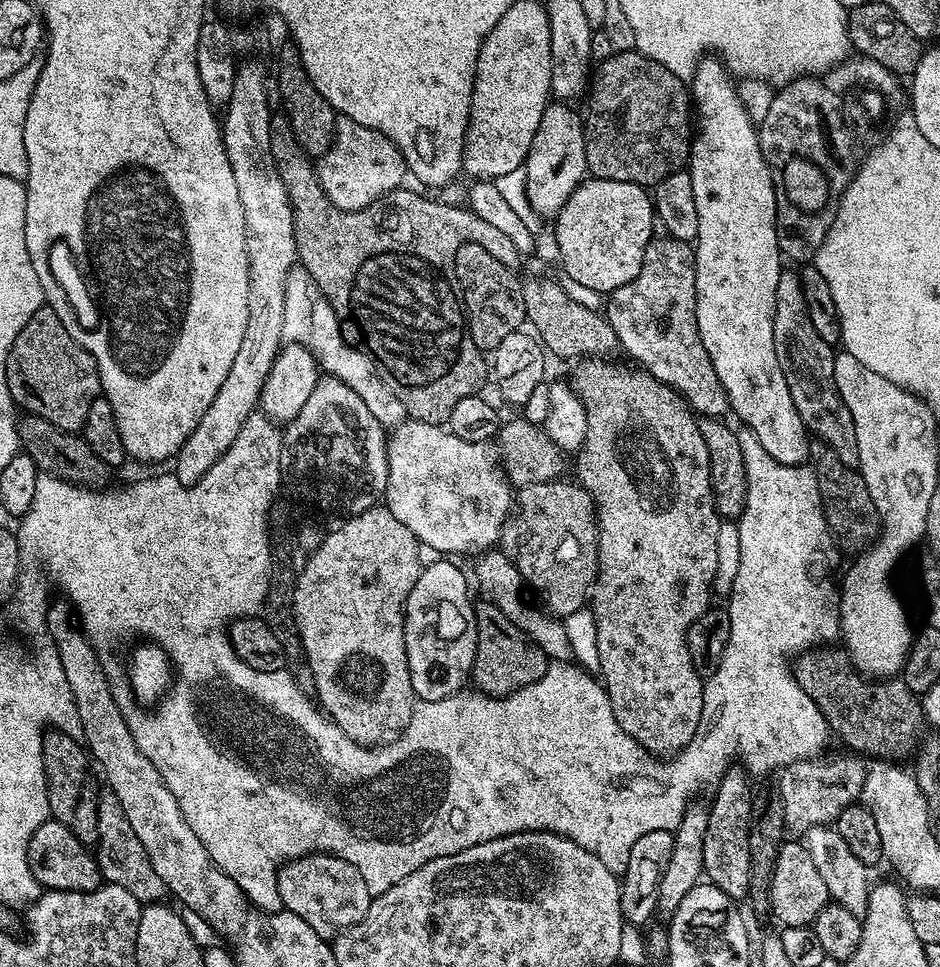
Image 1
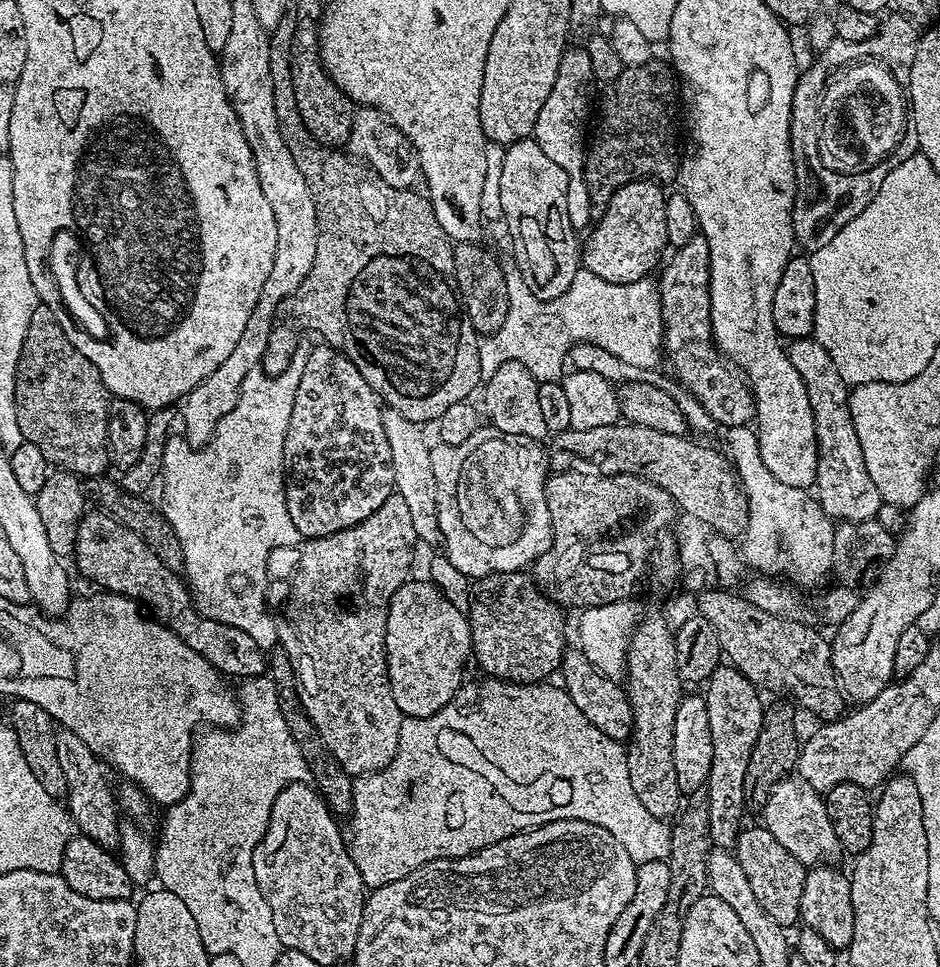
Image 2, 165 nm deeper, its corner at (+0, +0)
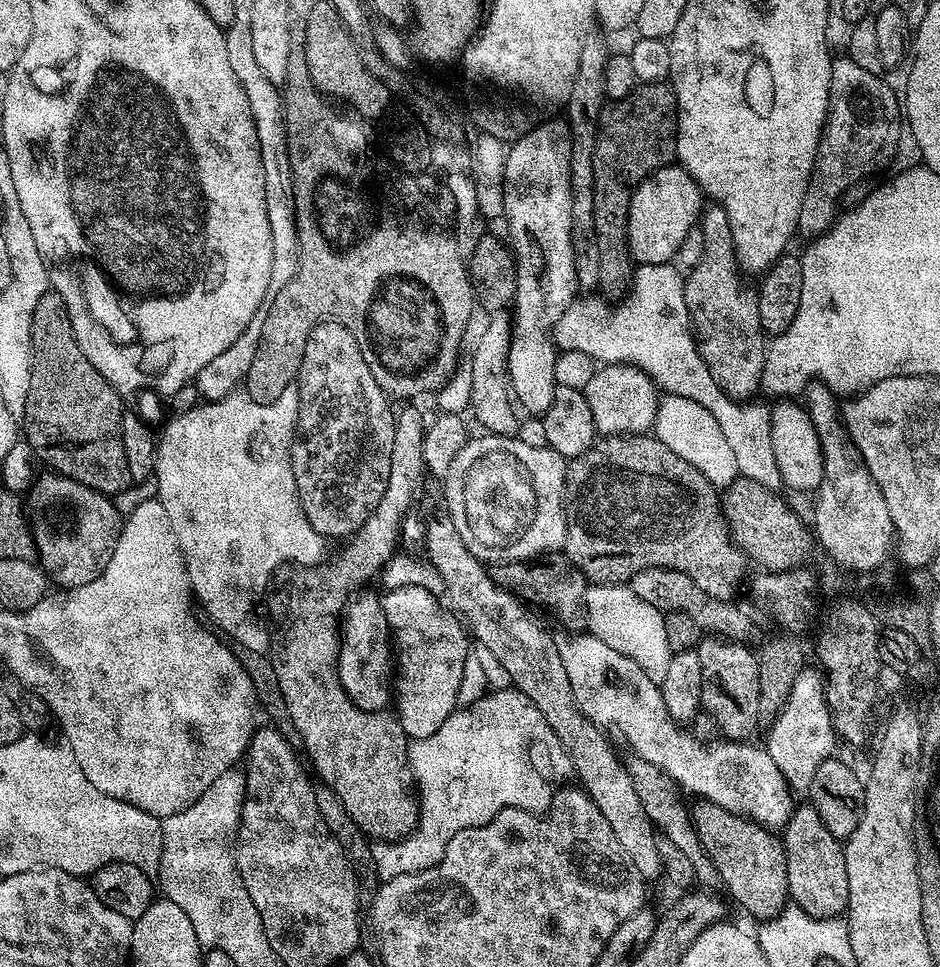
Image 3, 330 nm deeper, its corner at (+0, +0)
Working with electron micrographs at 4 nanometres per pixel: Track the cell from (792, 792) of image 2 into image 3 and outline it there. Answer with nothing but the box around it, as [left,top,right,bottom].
[555,634,794,829]

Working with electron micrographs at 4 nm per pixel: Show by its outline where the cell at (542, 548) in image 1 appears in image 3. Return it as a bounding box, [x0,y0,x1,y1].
[562,434,750,601]

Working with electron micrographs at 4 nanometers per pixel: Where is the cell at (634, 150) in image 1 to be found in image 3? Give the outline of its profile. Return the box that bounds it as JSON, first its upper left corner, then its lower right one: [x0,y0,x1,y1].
[592,82,677,293]

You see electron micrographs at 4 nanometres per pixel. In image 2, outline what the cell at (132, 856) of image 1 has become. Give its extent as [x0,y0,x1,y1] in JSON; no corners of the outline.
[56,728,122,849]

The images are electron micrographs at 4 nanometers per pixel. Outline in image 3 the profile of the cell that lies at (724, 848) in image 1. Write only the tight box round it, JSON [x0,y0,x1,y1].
[696,634,762,741]

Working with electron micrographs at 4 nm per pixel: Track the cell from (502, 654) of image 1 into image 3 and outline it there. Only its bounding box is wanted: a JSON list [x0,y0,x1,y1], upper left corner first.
[490,552,590,630]

